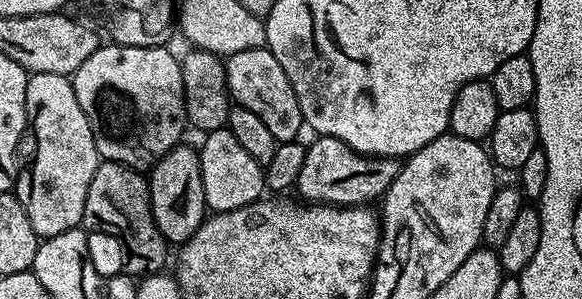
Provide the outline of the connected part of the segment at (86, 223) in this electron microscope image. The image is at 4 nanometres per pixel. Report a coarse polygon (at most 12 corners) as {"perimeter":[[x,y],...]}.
{"perimeter":[[99,162],[81,226],[122,246],[125,274],[159,274],[167,241],[147,180]]}

